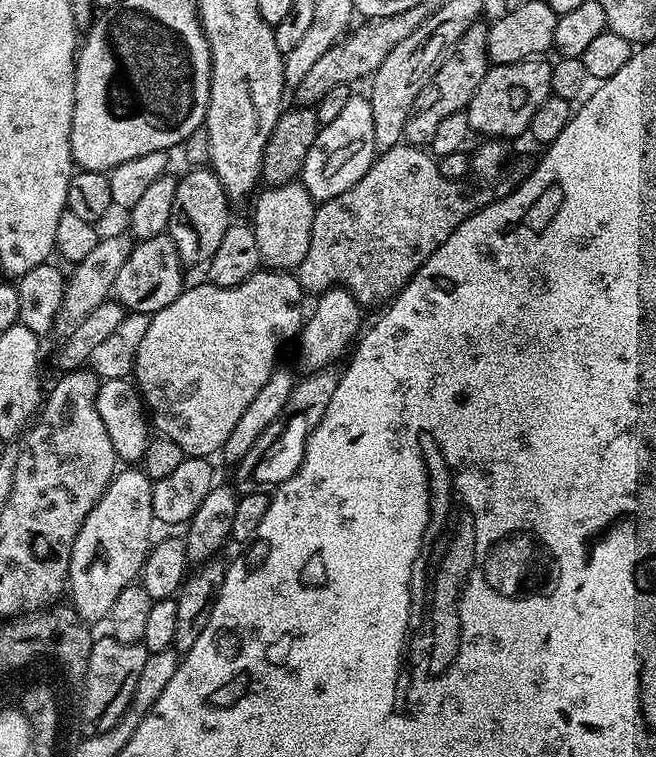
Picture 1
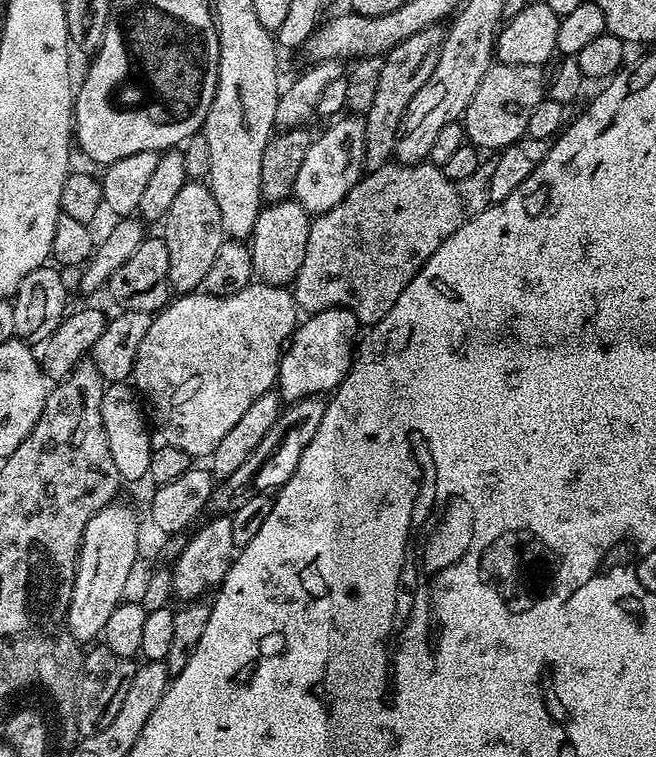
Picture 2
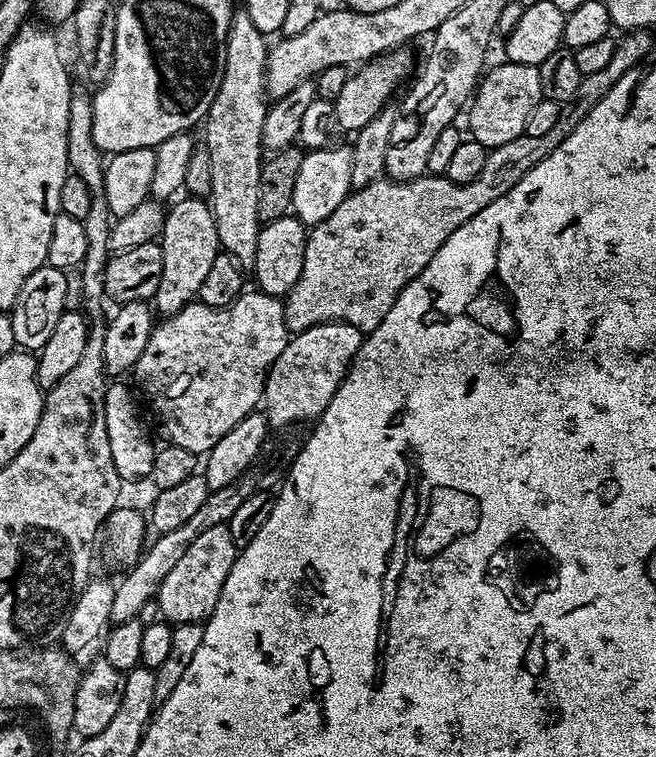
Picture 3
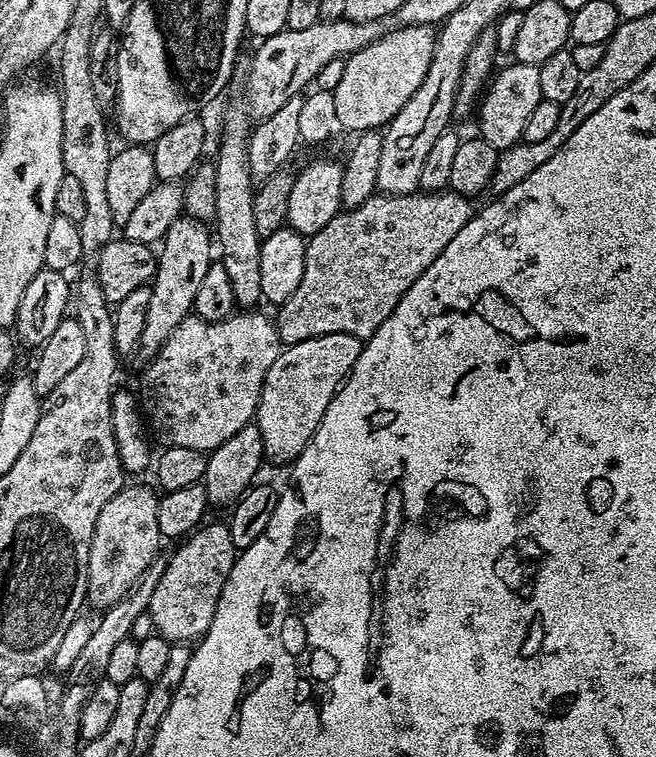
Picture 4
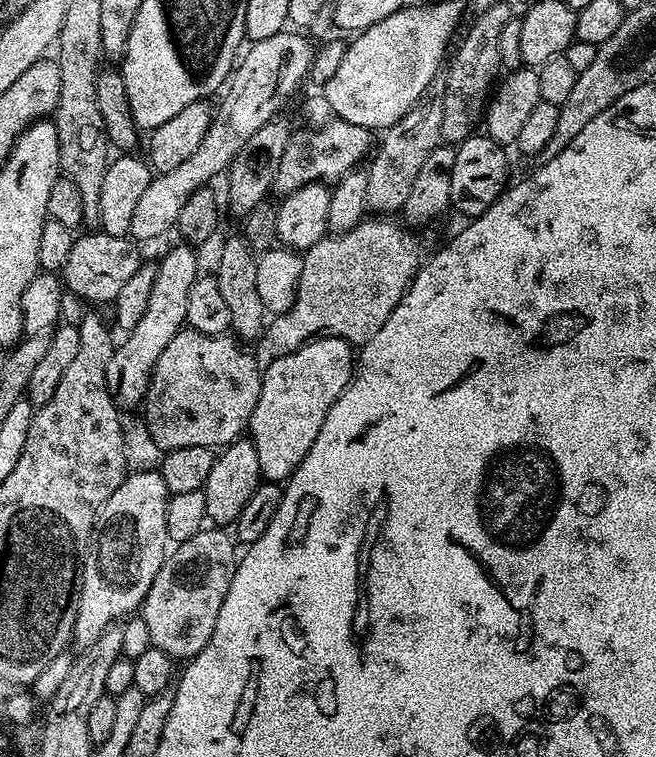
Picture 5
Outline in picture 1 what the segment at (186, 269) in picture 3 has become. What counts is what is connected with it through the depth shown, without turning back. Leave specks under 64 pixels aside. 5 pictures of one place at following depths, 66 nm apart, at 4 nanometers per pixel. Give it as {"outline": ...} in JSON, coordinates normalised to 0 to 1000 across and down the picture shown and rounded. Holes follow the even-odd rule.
{"outline":[[[288,221],[287,229],[268,239],[265,256],[265,277],[259,277],[259,293],[253,310],[271,325],[271,336],[282,350],[316,350],[317,342],[332,330],[338,320],[338,309],[345,309],[351,287],[348,273],[351,266],[338,240],[322,221]]]}

